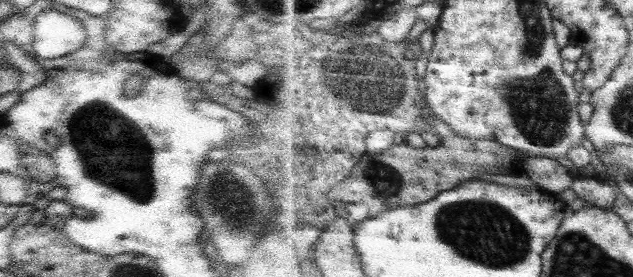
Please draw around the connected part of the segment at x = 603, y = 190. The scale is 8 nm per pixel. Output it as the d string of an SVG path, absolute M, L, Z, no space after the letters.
M594 178L575 179L571 190L588 206L611 210L616 202L615 190L611 182L596 181Z

